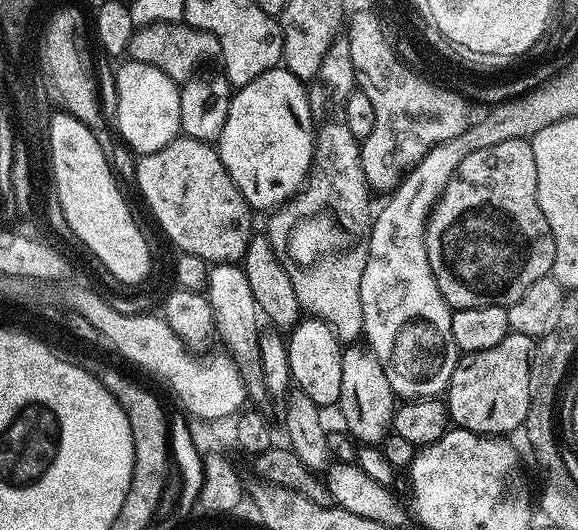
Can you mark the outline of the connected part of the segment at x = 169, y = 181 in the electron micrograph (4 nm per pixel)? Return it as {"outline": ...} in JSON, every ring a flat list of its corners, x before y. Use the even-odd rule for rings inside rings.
{"outline":[[181,135,166,146,162,146,162,150,141,155,135,163,135,176,138,178,138,186,142,186,147,211,154,217,163,235,180,247,178,249,181,253,197,255,212,266,243,261,248,242,254,235,254,212,244,201,244,195,230,178,219,151,211,143]]}

